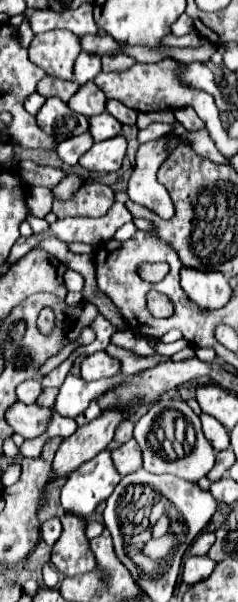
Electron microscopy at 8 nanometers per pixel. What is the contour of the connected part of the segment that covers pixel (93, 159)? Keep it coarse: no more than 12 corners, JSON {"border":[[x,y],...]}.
{"border":[[125,136],[91,146],[79,160],[85,170],[113,172],[125,156]]}

